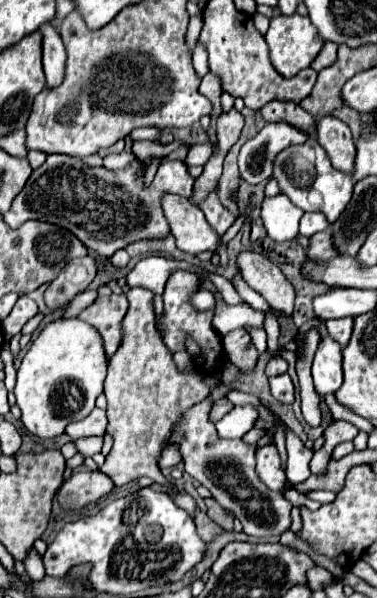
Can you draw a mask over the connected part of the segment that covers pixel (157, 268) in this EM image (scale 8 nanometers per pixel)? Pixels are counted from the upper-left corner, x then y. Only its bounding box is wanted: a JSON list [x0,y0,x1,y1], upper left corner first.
[127,254,203,294]

